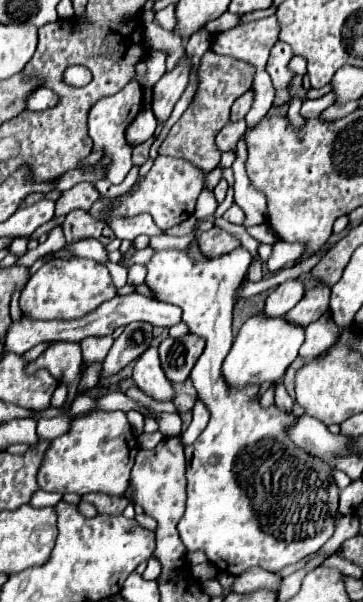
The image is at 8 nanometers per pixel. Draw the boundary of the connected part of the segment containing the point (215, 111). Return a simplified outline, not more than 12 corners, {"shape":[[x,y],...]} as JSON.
{"shape":[[202,58],[200,86],[158,154],[210,172],[234,100],[252,88],[252,64]]}

